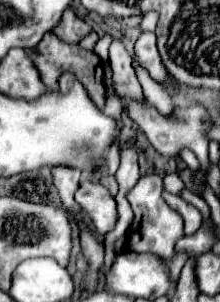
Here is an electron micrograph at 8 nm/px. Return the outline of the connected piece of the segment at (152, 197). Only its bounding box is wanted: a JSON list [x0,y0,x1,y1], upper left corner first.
[126,174,183,259]

